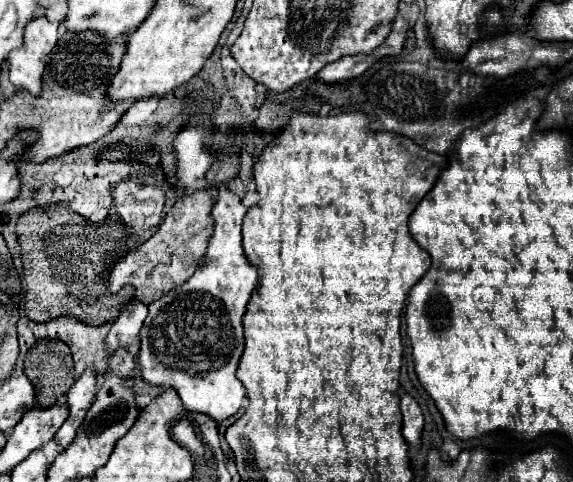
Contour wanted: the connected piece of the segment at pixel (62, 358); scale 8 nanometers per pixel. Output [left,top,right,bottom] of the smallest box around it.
[24,340,74,406]

